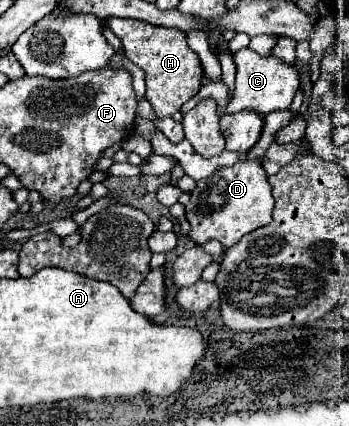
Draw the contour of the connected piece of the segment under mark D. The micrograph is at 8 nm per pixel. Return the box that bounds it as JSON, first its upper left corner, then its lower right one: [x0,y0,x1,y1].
[185,110,295,248]

